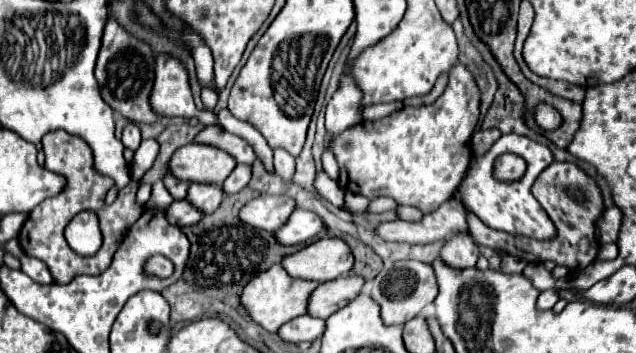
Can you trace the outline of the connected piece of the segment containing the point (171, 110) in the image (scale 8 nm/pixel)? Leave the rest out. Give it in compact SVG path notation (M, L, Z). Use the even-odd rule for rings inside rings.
M164 54L156 58L150 104L158 116L166 116L166 118L172 116L190 118L198 114L192 100L188 74L176 58Z

